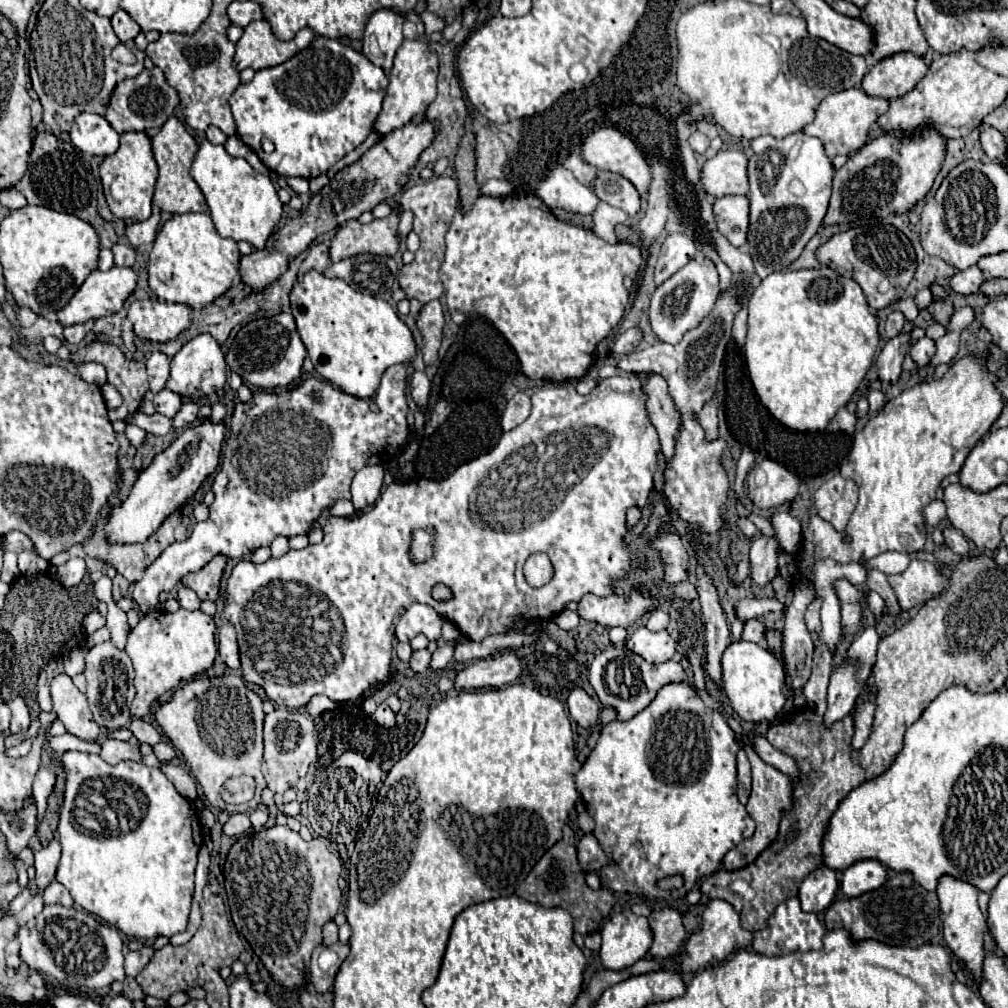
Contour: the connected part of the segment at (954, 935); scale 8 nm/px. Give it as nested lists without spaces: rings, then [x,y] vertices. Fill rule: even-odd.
[[[949,874],[939,878],[937,884],[937,896],[941,902],[941,912],[943,912],[943,938],[947,942],[947,946],[951,948],[951,952],[961,958],[971,976],[975,978],[975,982],[979,982],[981,976],[981,964],[983,964],[983,932],[985,932],[985,916],[981,914],[979,906],[977,906],[977,888],[973,888],[973,884],[967,884],[963,880],[957,880]]]

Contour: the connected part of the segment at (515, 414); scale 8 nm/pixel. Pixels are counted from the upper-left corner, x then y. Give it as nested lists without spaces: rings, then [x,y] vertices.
[[[517,392],[509,402],[507,402],[507,410],[501,418],[501,430],[509,432],[515,426],[519,426],[521,422],[527,420],[527,416],[531,414],[531,398],[525,392]]]

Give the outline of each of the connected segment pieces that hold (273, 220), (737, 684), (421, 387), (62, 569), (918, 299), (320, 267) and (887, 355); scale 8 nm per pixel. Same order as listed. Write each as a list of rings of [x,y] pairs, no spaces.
[[[209,140],[201,142],[191,166],[191,176],[203,190],[213,224],[221,236],[247,240],[255,248],[265,246],[283,214],[283,204],[269,176],[255,172],[245,158],[235,158],[225,150],[225,146],[211,144]]]
[[[731,642],[723,652],[723,690],[729,698],[731,708],[745,720],[745,722],[769,722],[773,720],[783,704],[789,698],[789,690],[785,684],[785,670],[783,664],[765,648],[755,642]]]
[[[421,370],[413,372],[413,378],[411,378],[411,396],[413,396],[415,404],[425,410],[427,396],[429,396],[429,378]]]
[[[71,558],[67,564],[63,564],[55,570],[55,576],[61,582],[61,586],[71,588],[71,586],[75,586],[83,580],[85,572],[87,572],[85,570],[85,560],[83,558]]]
[[[926,287],[915,295],[914,297],[915,303],[919,309],[919,311],[923,309],[927,309],[931,302],[933,301],[932,293],[930,287]]]
[[[325,242],[321,244],[311,244],[309,246],[309,254],[307,258],[301,262],[301,268],[299,268],[299,276],[303,276],[307,270],[315,268],[317,272],[325,272],[325,268],[329,266],[329,246]]]
[[[899,334],[897,338],[889,340],[881,350],[875,366],[877,366],[877,378],[883,386],[899,380],[901,362],[905,358],[907,348],[909,348],[909,334]]]

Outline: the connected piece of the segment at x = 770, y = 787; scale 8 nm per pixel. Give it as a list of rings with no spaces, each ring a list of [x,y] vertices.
[[[745,746],[745,752],[749,754],[751,760],[751,768],[753,768],[753,790],[751,790],[751,798],[747,802],[747,812],[749,816],[755,820],[757,830],[755,834],[741,842],[737,848],[733,848],[725,858],[723,858],[723,868],[725,870],[741,870],[745,868],[745,864],[753,864],[753,860],[777,838],[779,832],[779,824],[783,818],[783,812],[793,810],[793,784],[789,780],[789,776],[785,776],[783,772],[775,770],[773,766],[765,764],[751,746]]]

